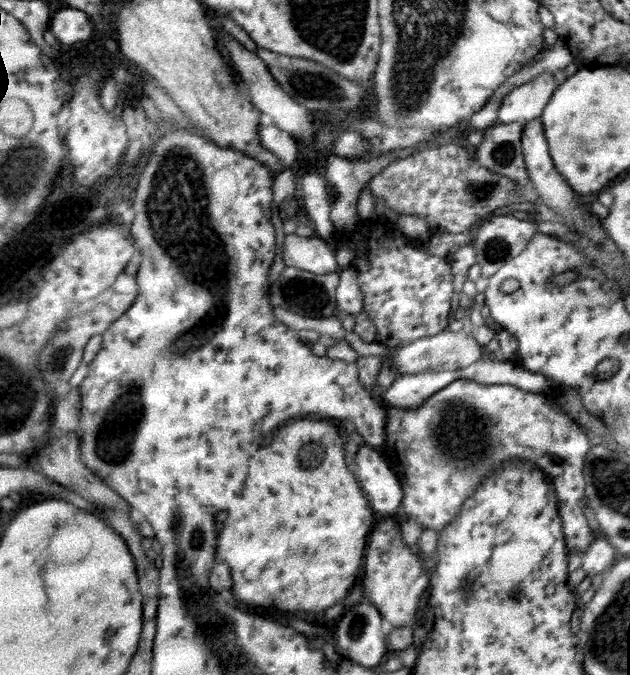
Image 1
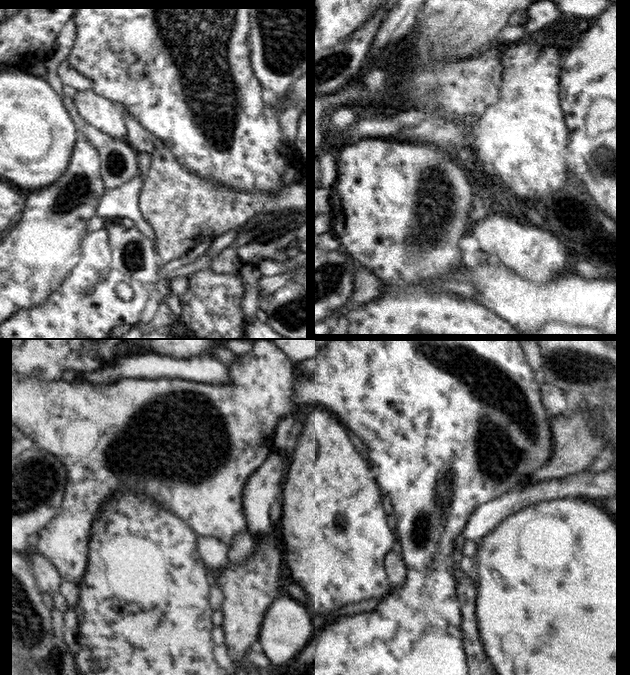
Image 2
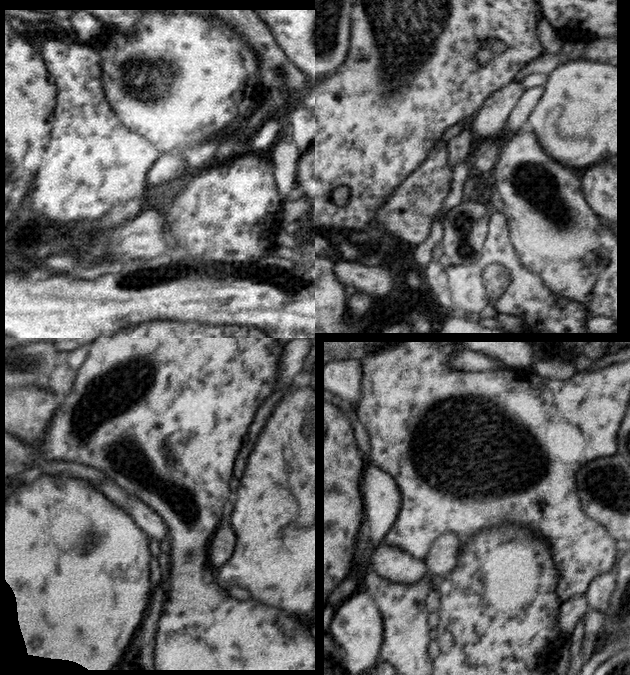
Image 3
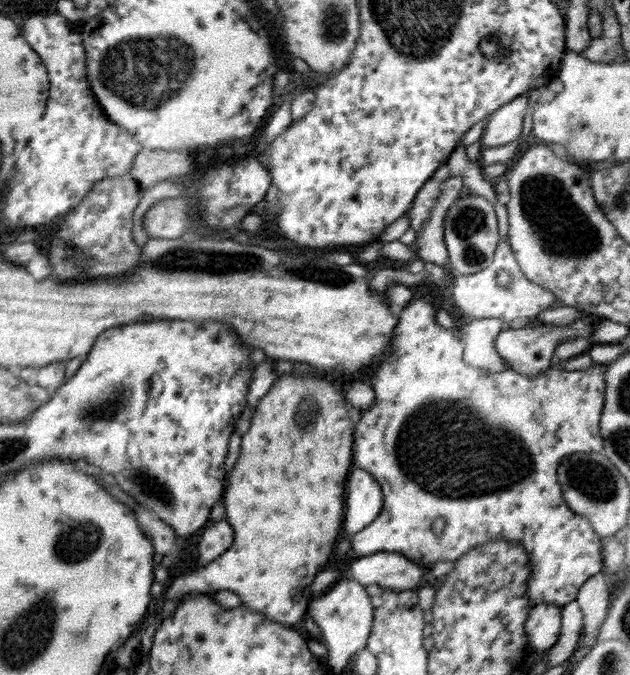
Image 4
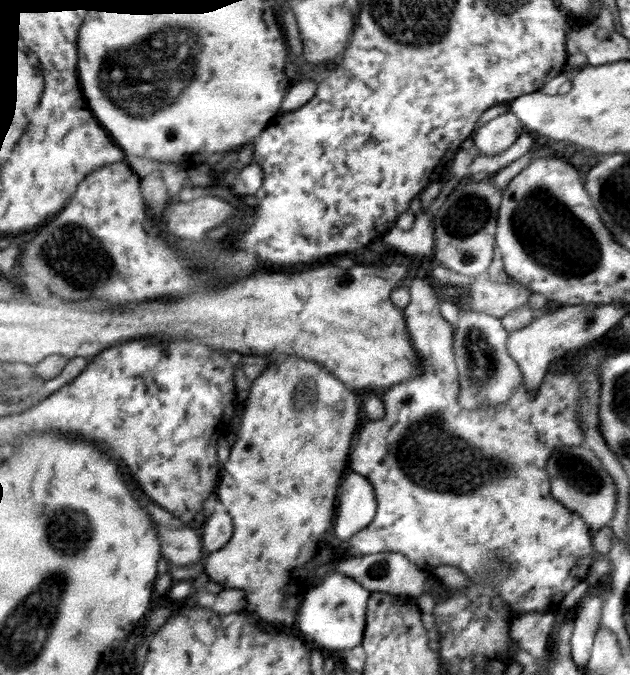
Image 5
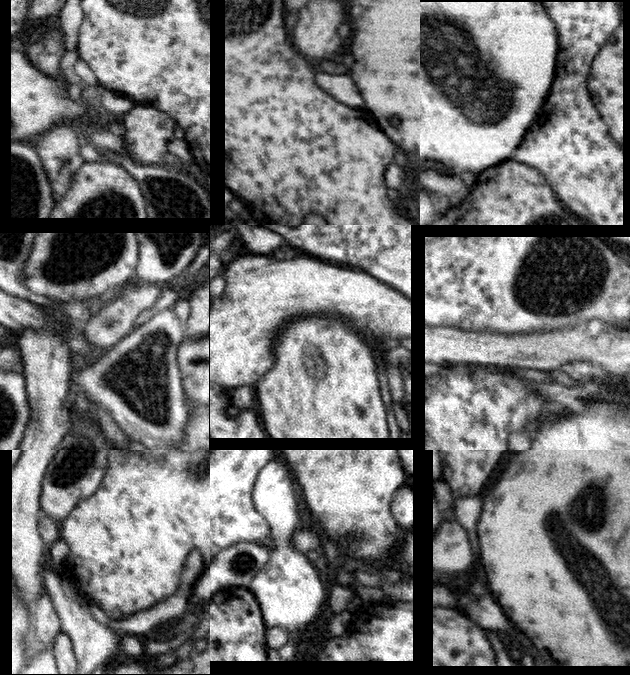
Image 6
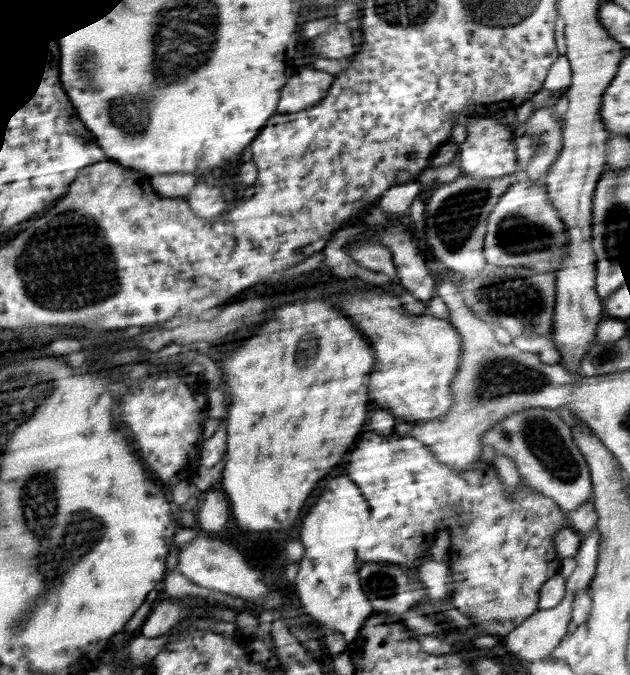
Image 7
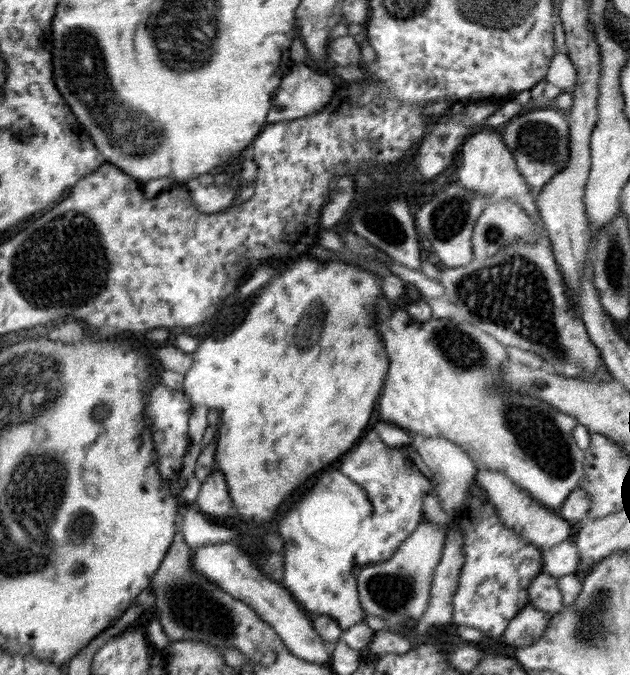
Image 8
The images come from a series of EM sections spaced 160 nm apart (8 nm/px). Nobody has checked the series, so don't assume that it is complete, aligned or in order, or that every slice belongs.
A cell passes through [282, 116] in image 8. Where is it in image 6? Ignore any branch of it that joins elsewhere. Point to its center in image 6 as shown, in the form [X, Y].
[343, 89]

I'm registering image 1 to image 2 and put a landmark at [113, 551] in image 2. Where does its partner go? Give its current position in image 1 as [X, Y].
[527, 549]

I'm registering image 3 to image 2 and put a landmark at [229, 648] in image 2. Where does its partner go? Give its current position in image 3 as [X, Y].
[420, 650]

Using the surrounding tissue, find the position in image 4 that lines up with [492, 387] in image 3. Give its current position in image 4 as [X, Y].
[483, 383]

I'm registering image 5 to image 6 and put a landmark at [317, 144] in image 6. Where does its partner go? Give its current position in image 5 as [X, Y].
[326, 145]

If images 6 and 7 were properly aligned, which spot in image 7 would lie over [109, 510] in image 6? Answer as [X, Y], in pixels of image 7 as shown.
[531, 511]

